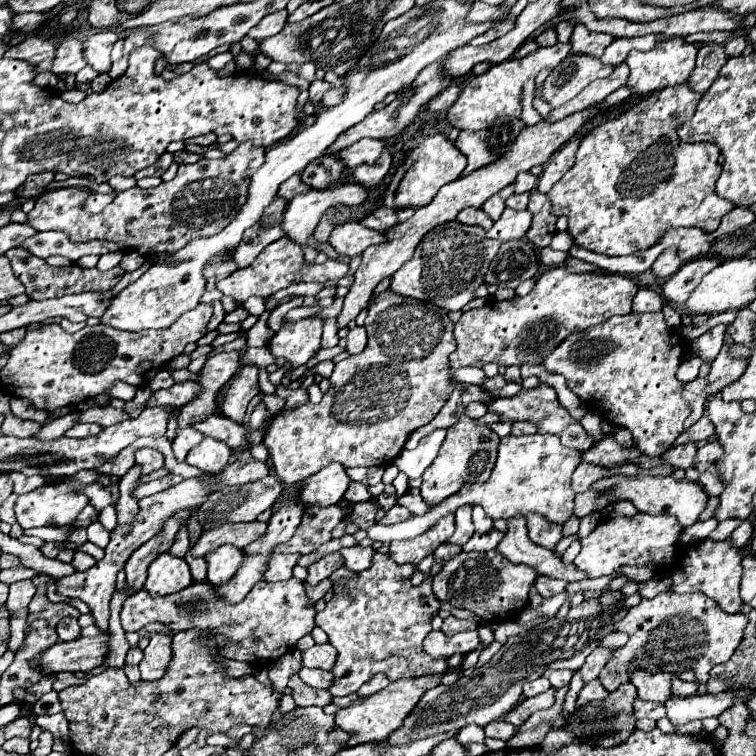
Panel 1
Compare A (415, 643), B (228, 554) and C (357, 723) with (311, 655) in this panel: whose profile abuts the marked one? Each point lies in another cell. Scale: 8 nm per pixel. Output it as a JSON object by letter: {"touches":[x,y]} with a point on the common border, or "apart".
{"A":{"touches":[337,654]},"B":"apart","C":"apart"}

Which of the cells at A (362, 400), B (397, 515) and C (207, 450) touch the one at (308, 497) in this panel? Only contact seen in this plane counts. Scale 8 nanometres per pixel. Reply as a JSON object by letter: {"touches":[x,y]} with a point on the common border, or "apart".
{"A":{"touches":[323,468]},"B":"apart","C":"apart"}

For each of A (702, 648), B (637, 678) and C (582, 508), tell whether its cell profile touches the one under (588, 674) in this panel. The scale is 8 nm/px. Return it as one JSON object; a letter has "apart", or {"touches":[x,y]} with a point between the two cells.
{"A":{"touches":[605,663]},"B":"apart","C":"apart"}

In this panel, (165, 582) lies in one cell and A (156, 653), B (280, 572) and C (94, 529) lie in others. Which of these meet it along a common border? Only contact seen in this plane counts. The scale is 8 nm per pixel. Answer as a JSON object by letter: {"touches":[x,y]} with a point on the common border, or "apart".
{"A":"apart","B":"apart","C":"apart"}

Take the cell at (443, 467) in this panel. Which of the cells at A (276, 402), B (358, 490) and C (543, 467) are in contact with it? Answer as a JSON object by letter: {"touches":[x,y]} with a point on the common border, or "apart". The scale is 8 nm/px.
{"A":"apart","B":"apart","C":{"touches":[475,482]}}

